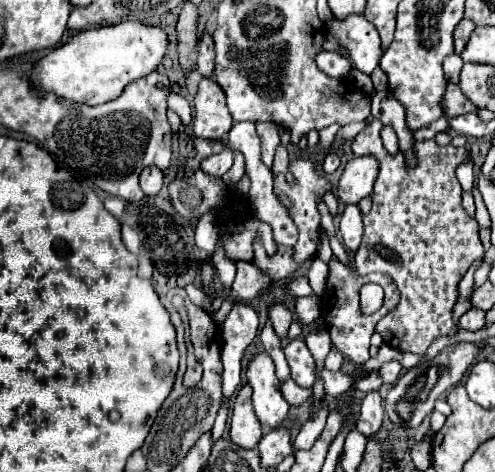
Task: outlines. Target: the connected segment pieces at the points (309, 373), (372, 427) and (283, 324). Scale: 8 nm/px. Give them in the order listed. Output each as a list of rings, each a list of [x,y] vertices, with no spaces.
[[[296,340],[296,342],[286,344],[284,354],[290,364],[290,374],[292,374],[294,382],[300,384],[302,388],[312,388],[312,384],[314,384],[314,358],[312,358],[310,350],[306,348],[306,342]]]
[[[368,392],[362,398],[362,410],[360,410],[360,416],[358,416],[358,430],[366,438],[370,438],[380,430],[382,418],[384,418],[384,406],[382,406],[380,394],[378,392]]]
[[[272,303],[268,307],[268,318],[279,338],[287,337],[288,329],[293,321],[293,313],[282,303]]]

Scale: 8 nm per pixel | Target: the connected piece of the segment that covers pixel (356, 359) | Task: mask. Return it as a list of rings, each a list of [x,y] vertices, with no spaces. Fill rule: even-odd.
[[[336,258],[330,260],[330,276],[328,276],[328,284],[326,284],[326,294],[322,296],[322,316],[326,322],[326,328],[332,336],[332,344],[336,346],[338,352],[344,354],[344,358],[348,358],[350,362],[354,362],[356,366],[362,366],[370,360],[370,336],[374,334],[374,326],[376,322],[386,316],[392,308],[396,308],[400,294],[396,284],[392,282],[390,276],[386,274],[366,274],[360,276],[356,272],[332,272],[332,270],[350,270],[344,264],[340,264]],[[366,282],[376,282],[384,288],[384,304],[378,312],[374,312],[372,316],[364,316],[360,312],[360,288]]]

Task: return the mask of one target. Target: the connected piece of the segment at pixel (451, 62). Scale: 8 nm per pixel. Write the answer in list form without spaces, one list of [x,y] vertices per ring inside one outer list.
[[[452,54],[444,60],[444,74],[446,74],[446,80],[452,82],[452,84],[458,84],[460,80],[460,68],[462,68],[462,58],[458,54]]]

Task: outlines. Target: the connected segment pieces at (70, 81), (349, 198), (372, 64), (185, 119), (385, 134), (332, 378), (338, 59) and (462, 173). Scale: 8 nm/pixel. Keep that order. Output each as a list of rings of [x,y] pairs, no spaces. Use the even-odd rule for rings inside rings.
[[[126,20],[112,26],[84,30],[72,36],[60,48],[50,50],[38,60],[30,78],[44,90],[80,104],[102,104],[122,94],[126,84],[154,72],[170,46],[166,32],[160,26]]]
[[[374,156],[352,158],[338,182],[338,196],[344,204],[358,204],[364,196],[372,194],[378,176],[378,160]]]
[[[348,16],[342,22],[332,18],[326,28],[350,52],[354,66],[364,74],[372,74],[382,56],[376,28],[364,16]]]
[[[170,90],[167,98],[168,108],[174,110],[180,116],[184,125],[189,125],[192,121],[192,110],[187,100]]]
[[[382,128],[382,142],[384,142],[384,148],[390,152],[390,154],[396,154],[398,152],[398,138],[394,134],[392,128]]]
[[[324,370],[322,372],[322,378],[324,378],[324,390],[330,398],[336,398],[340,394],[344,394],[346,390],[352,388],[352,380],[346,376],[346,374],[340,374],[340,372],[328,372]]]
[[[318,52],[316,54],[316,66],[332,78],[344,78],[350,72],[348,60],[336,52]]]
[[[470,162],[461,164],[456,170],[456,175],[462,189],[471,193],[475,183],[473,164]]]

